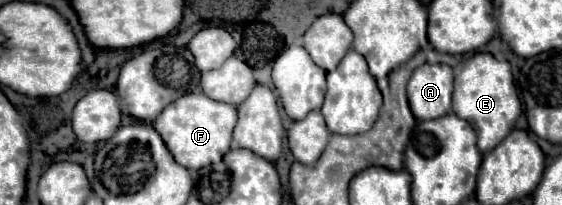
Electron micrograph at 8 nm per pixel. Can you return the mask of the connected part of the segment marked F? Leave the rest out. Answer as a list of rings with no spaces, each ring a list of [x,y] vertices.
[[[183,94],[177,102],[171,102],[153,122],[155,130],[165,140],[177,164],[199,170],[213,162],[219,162],[231,146],[231,132],[237,122],[237,108],[227,102],[217,102],[205,94]]]

